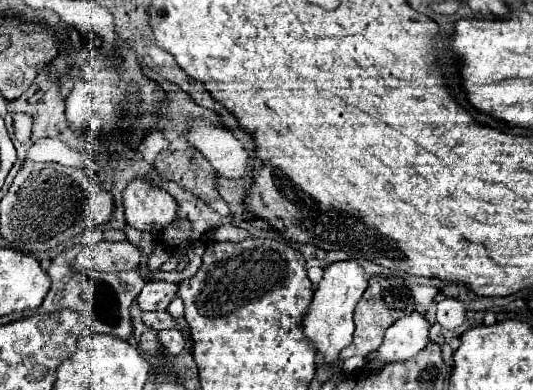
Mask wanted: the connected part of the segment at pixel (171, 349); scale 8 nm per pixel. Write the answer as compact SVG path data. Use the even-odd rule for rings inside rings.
M167 329L167 331L159 331L159 341L161 345L165 345L167 355L175 357L181 353L181 349L185 347L185 337L181 331L177 329Z

